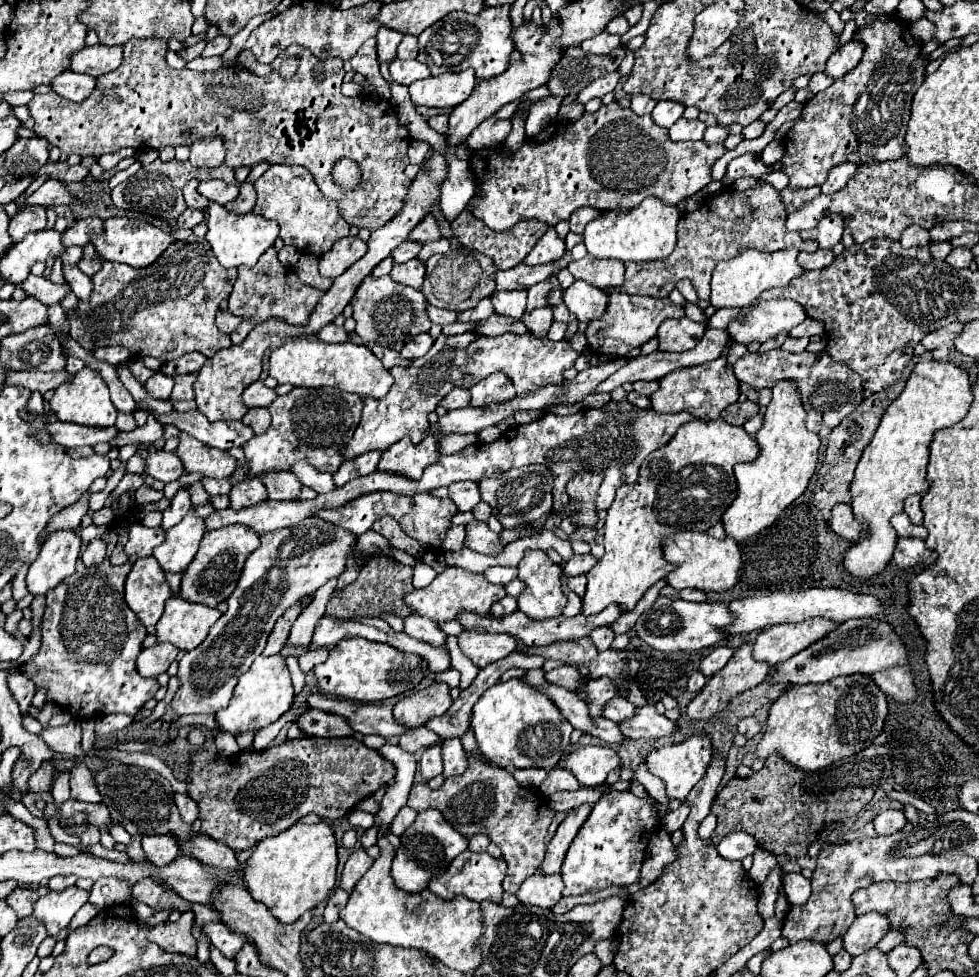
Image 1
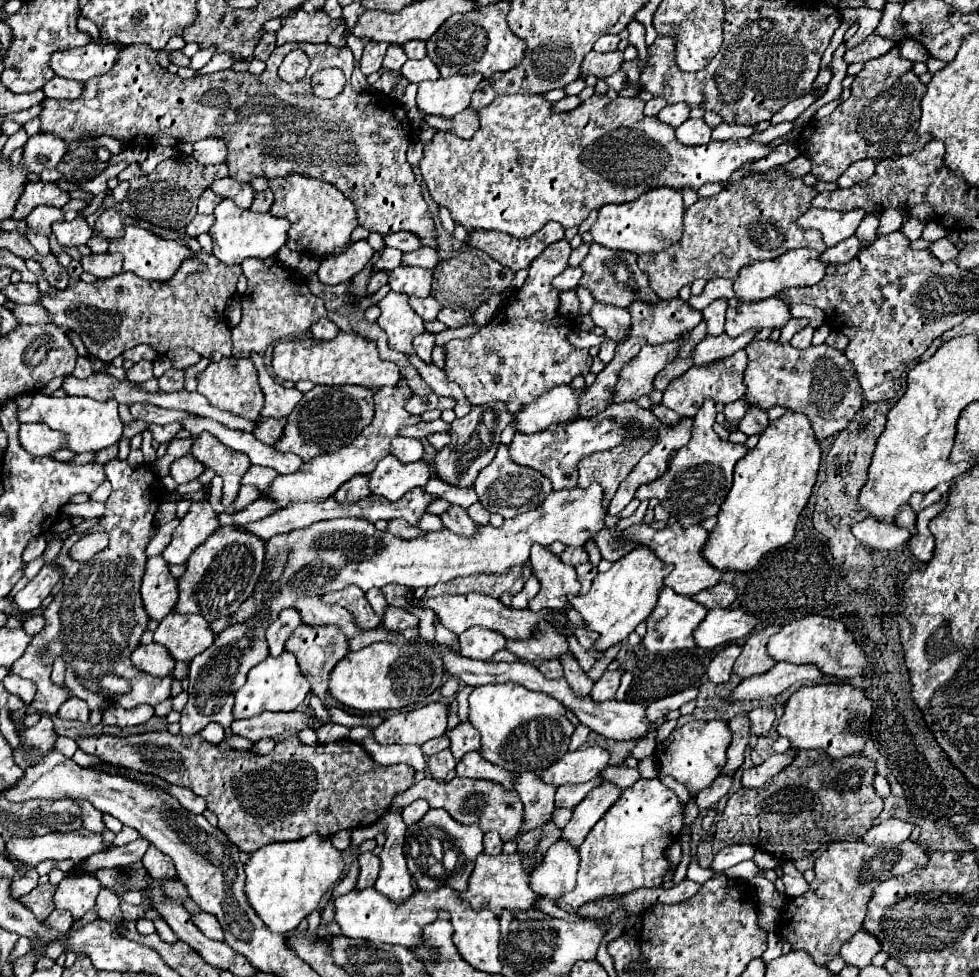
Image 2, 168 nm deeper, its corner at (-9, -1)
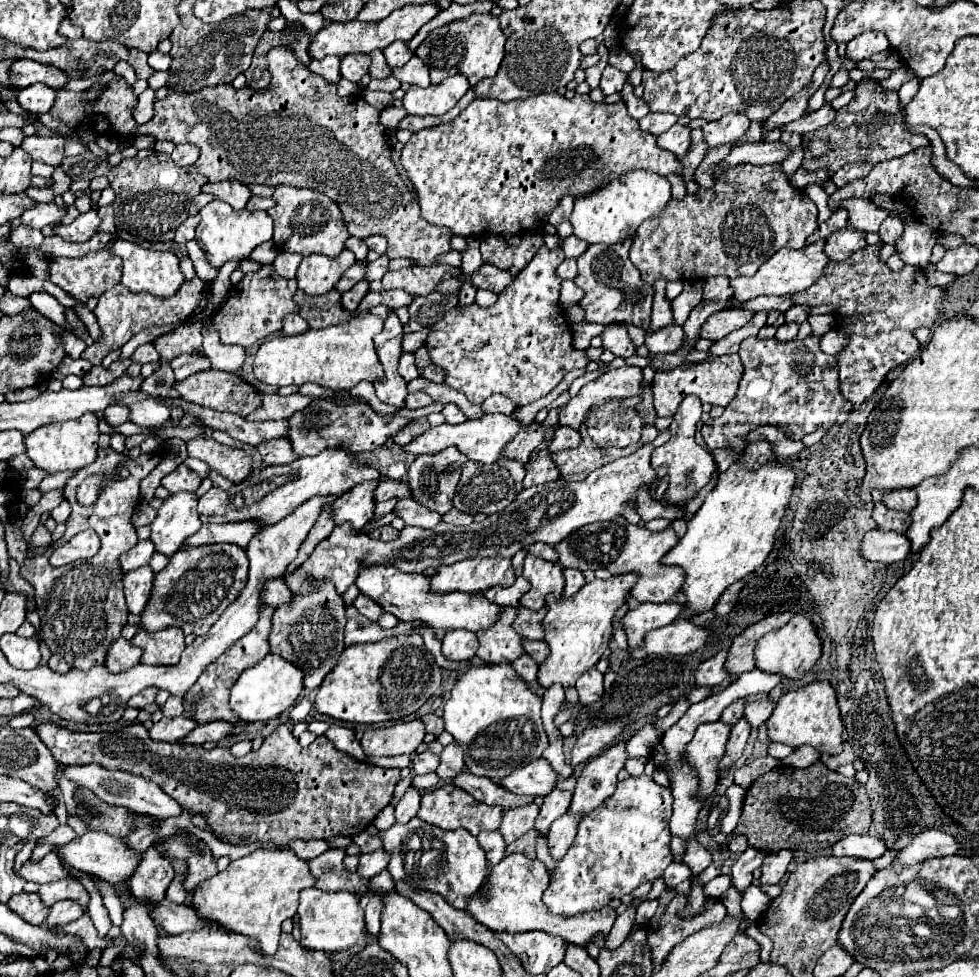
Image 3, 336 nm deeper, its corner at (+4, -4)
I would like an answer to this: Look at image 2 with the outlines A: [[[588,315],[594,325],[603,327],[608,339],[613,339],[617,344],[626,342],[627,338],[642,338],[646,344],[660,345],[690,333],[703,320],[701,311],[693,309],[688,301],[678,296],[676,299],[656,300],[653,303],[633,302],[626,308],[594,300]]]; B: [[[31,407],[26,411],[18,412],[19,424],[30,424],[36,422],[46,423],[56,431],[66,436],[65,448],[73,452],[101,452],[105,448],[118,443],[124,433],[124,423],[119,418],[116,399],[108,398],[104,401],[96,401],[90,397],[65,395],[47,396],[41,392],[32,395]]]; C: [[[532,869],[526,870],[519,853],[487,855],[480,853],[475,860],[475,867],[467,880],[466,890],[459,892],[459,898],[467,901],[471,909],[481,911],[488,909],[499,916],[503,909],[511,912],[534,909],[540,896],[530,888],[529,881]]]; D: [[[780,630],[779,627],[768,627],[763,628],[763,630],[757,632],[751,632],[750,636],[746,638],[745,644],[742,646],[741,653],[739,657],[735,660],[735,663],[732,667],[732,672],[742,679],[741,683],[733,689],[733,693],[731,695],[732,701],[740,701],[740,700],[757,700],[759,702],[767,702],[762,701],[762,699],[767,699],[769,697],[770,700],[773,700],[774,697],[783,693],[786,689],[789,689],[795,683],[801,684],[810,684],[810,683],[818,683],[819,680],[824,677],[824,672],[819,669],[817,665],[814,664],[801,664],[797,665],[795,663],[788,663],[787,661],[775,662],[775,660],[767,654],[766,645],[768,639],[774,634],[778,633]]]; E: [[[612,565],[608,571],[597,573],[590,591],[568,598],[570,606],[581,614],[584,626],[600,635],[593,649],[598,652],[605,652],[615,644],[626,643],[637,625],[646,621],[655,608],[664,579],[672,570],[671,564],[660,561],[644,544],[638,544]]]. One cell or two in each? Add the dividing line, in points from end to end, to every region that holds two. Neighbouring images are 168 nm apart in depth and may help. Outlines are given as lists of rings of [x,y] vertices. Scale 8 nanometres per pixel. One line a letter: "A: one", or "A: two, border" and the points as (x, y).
A: two, border (626, 307), (630, 315), (630, 322), (626, 332), (628, 337)
B: one
C: one
D: two, border (776, 662), (765, 673), (756, 674), (742, 680)
E: one

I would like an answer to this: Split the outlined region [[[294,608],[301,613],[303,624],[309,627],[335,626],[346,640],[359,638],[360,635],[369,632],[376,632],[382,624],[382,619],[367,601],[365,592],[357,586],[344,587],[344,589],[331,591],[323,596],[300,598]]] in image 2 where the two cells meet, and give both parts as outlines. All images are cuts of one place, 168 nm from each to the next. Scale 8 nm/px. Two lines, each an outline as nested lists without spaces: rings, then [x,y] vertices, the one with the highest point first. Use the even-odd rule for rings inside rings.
[[[348,586],[341,590],[331,591],[320,596],[320,601],[346,608],[354,615],[354,619],[362,628],[374,629],[375,627],[381,627],[382,619],[372,609],[365,592],[357,586]]]
[[[320,596],[300,598],[294,608],[301,613],[303,624],[309,627],[335,626],[346,640],[359,638],[362,634],[376,632],[380,628],[362,628],[349,610],[339,605],[325,604],[320,601]]]

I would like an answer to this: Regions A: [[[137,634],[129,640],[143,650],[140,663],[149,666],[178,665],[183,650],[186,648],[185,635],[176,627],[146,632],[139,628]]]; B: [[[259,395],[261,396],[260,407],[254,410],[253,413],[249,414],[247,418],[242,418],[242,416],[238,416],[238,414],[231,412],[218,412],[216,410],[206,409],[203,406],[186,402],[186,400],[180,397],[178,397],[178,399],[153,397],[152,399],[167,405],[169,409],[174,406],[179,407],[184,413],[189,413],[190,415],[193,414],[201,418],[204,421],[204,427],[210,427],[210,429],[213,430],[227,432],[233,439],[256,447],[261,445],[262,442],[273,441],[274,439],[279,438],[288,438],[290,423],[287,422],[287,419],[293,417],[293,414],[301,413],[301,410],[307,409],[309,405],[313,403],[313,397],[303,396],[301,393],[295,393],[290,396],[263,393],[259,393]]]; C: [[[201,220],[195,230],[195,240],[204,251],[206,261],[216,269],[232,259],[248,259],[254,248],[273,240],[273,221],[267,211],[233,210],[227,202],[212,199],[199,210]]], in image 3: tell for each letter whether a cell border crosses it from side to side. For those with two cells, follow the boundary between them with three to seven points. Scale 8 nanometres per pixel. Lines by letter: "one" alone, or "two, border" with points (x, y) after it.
A: one
B: two, border (246, 418), (251, 420), (286, 419)
C: one

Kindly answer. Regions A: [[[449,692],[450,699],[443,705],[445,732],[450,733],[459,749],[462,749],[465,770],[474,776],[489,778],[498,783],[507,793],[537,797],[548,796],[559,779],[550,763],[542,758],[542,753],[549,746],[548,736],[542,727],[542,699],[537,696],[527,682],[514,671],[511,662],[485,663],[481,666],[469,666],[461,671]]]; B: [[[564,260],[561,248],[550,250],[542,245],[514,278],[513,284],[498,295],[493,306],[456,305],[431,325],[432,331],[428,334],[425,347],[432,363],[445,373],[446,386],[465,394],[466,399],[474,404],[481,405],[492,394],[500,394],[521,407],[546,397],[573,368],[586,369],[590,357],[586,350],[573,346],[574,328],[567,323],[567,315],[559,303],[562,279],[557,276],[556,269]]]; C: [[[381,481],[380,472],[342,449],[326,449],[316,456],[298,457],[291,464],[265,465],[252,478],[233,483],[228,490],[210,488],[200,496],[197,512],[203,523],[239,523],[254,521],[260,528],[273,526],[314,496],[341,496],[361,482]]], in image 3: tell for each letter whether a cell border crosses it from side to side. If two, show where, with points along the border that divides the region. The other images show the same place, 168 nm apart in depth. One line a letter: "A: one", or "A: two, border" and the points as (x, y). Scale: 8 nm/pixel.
A: two, border (541, 757), (519, 765), (497, 781)
B: one
C: one

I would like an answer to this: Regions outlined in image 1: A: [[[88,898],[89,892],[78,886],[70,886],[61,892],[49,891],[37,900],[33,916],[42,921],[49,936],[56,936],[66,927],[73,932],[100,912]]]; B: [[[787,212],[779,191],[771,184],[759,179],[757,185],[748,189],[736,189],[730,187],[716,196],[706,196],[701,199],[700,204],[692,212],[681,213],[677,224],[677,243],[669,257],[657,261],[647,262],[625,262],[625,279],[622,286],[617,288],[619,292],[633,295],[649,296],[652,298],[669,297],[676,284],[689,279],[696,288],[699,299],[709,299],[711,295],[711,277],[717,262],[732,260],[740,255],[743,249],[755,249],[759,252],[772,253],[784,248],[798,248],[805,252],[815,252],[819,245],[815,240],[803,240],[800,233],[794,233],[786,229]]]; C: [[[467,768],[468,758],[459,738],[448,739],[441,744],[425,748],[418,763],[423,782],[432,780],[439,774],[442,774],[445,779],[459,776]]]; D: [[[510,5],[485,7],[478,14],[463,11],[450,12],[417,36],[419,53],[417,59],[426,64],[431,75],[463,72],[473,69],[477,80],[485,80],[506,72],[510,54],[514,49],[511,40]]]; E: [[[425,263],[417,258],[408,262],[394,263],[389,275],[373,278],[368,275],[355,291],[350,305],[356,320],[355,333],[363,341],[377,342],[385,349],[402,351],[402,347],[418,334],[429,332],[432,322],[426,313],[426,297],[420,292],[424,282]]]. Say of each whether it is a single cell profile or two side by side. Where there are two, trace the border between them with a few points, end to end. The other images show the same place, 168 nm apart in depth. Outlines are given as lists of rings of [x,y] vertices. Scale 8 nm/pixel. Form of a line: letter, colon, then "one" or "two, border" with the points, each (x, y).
A: two, border (88, 900), (74, 914), (68, 926)
B: one
C: two, border (441, 744), (442, 759), (442, 773)
D: one
E: two, border (388, 275), (397, 283), (418, 289)

